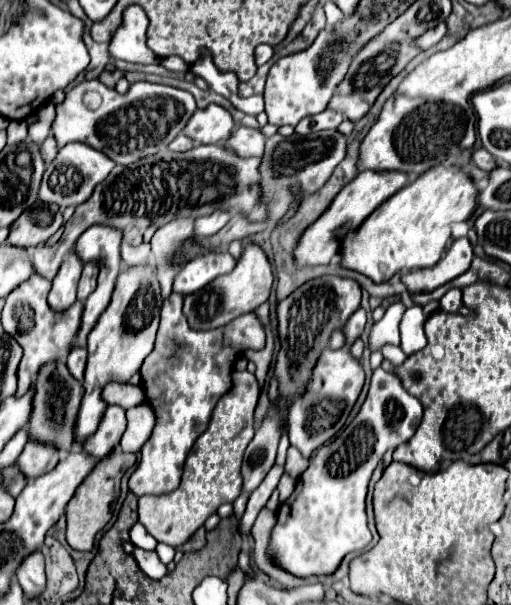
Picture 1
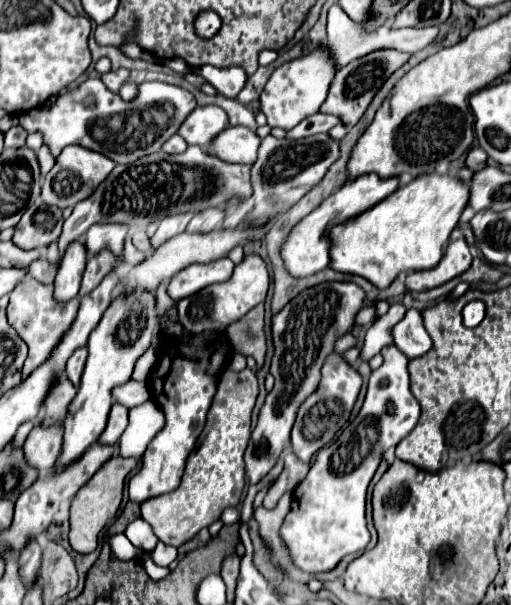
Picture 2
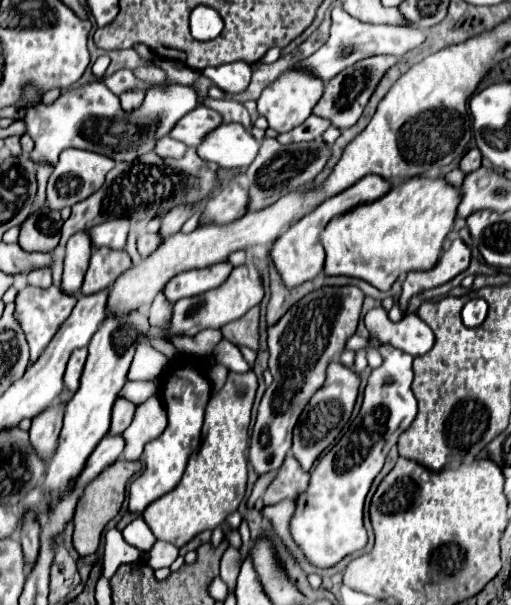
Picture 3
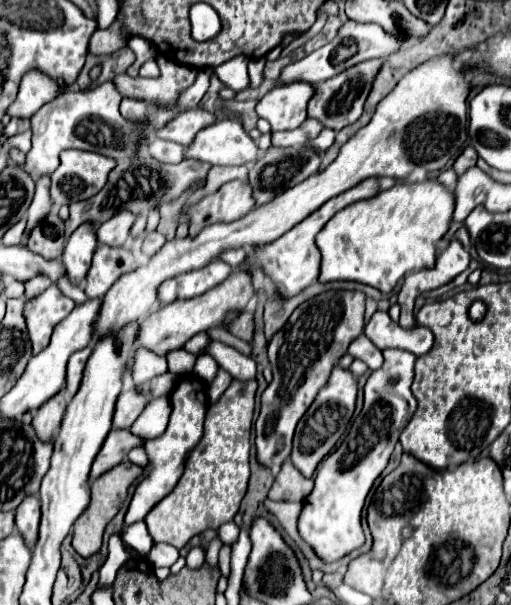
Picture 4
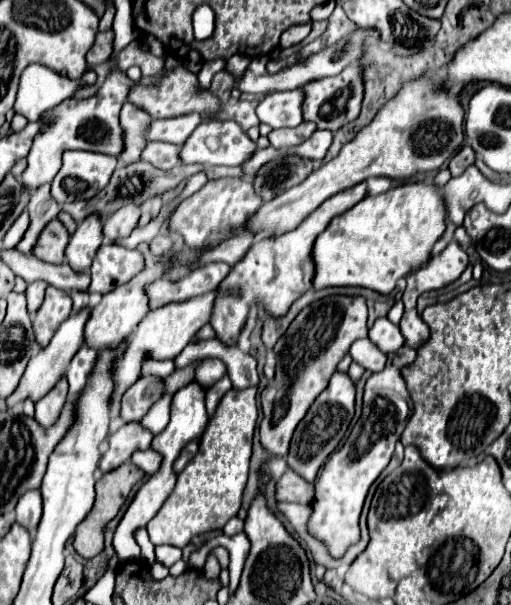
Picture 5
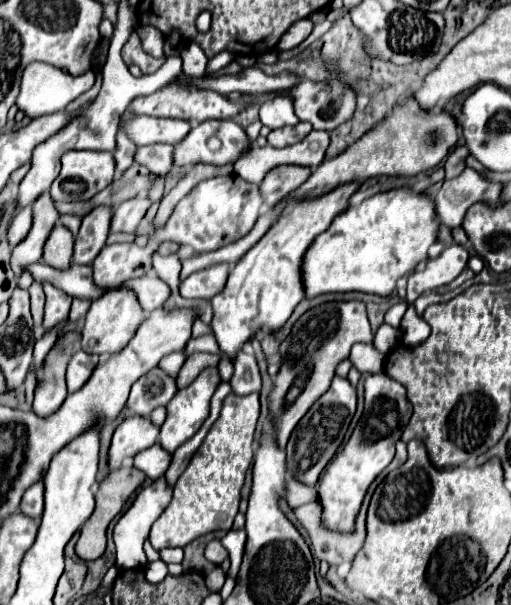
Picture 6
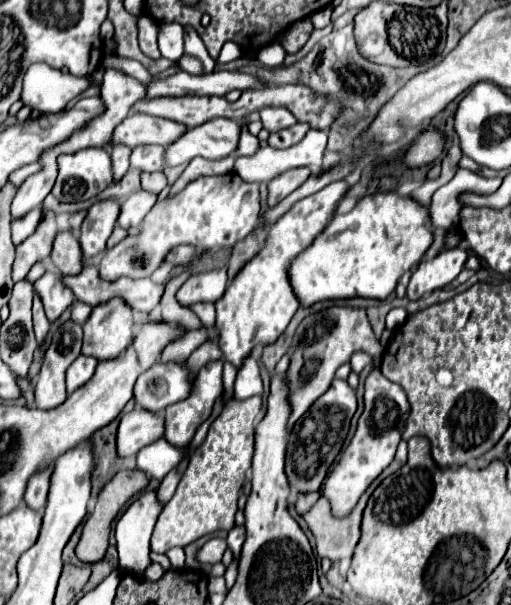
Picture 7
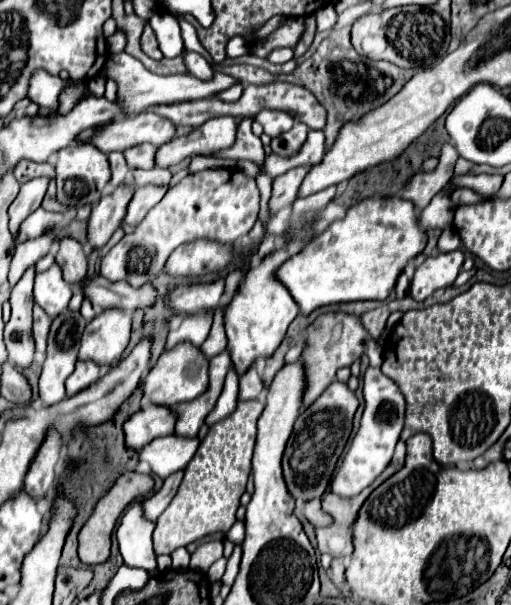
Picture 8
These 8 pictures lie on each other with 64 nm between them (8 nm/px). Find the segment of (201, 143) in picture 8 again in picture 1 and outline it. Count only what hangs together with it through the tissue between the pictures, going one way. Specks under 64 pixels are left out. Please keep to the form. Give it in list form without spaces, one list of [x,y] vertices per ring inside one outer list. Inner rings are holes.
[[[240,126],[238,130],[232,132],[228,142],[224,142],[224,146],[236,150],[238,156],[262,156],[264,142],[266,142],[266,136],[260,132],[260,128]]]

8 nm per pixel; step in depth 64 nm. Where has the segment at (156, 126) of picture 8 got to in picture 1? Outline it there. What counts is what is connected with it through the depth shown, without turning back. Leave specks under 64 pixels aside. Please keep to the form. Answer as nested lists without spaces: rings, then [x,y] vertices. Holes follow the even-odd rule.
[[[210,104],[208,108],[194,112],[184,132],[194,138],[196,144],[220,144],[232,136],[234,128],[236,124],[232,114],[218,104]]]

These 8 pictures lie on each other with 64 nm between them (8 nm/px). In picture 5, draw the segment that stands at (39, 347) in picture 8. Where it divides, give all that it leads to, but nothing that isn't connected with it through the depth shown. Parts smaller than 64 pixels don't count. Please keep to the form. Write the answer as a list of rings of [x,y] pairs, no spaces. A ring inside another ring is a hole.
[[[38,280],[38,282],[32,282],[28,284],[26,288],[26,300],[28,300],[28,310],[34,312],[34,308],[40,308],[40,302],[44,300],[44,290],[46,290],[46,282]]]

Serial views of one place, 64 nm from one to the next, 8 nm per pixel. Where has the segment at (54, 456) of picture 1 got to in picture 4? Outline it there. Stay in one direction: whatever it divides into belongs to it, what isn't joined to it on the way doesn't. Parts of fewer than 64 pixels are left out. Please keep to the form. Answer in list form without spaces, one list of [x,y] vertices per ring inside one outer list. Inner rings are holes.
[[[58,392],[54,398],[50,398],[40,410],[34,412],[34,420],[32,420],[32,428],[36,432],[36,436],[44,442],[54,440],[56,432],[60,430],[62,418],[64,418],[64,410],[66,410],[66,400],[64,400],[64,392]]]

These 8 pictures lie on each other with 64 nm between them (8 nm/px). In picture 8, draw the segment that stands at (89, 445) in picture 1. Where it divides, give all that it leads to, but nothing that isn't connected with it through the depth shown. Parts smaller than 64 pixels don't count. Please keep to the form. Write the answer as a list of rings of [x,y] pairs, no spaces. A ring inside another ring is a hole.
[[[188,342],[178,344],[174,350],[162,352],[158,362],[142,378],[142,394],[152,404],[158,404],[158,406],[174,406],[180,402],[194,400],[206,390],[206,386],[208,386],[208,360],[200,352],[200,348]]]

